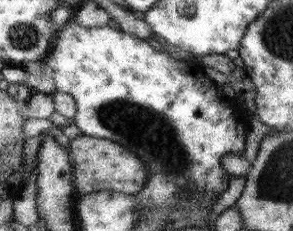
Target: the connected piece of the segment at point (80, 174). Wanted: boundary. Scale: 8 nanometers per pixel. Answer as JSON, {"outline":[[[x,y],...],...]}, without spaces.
{"outline":[[[79,135],[70,141],[69,159],[73,165],[73,182],[78,193],[116,191],[126,195],[137,194],[144,186],[148,170],[139,157],[114,141]]]}

